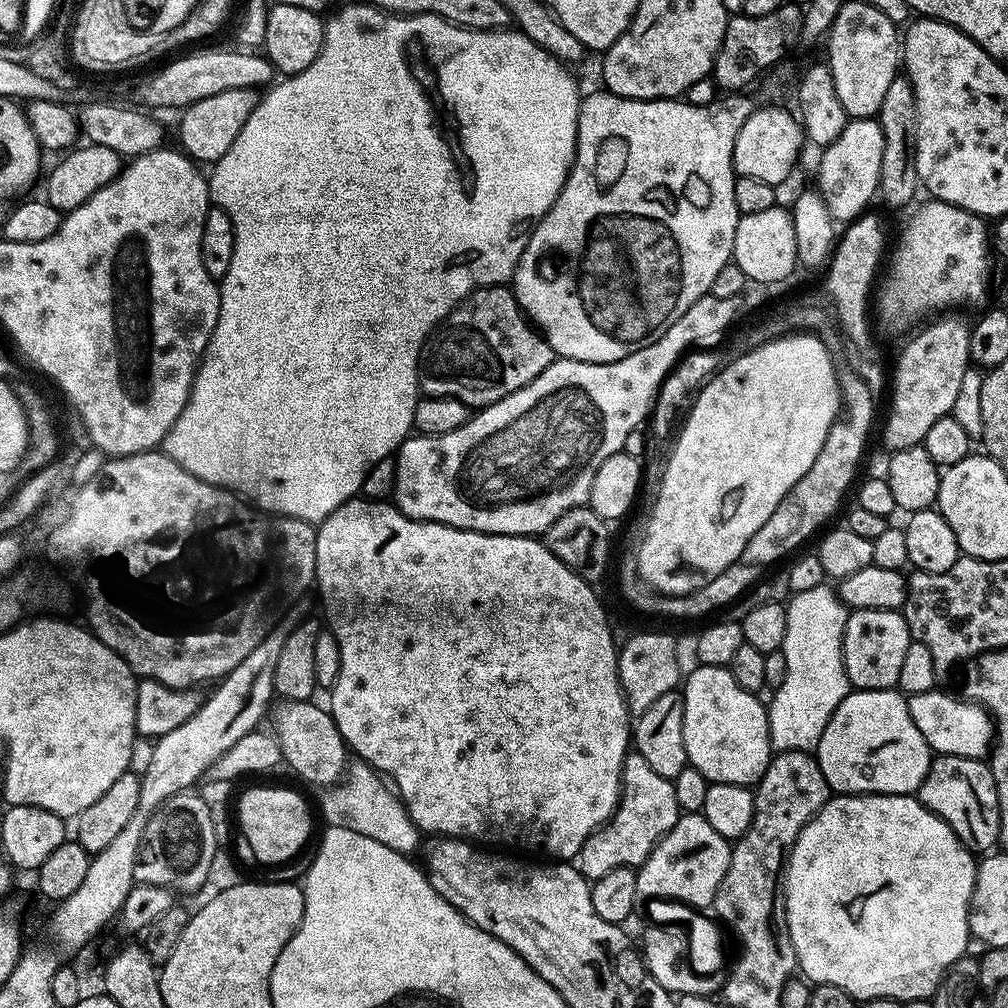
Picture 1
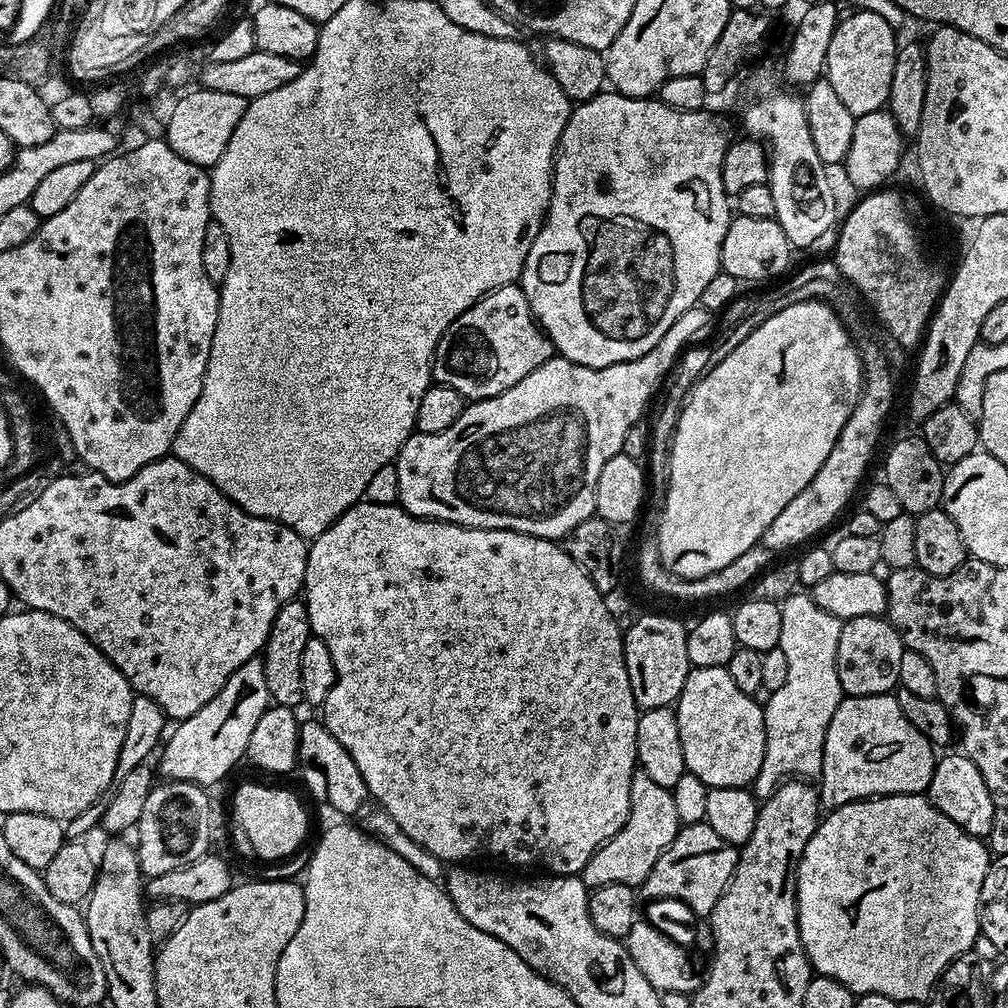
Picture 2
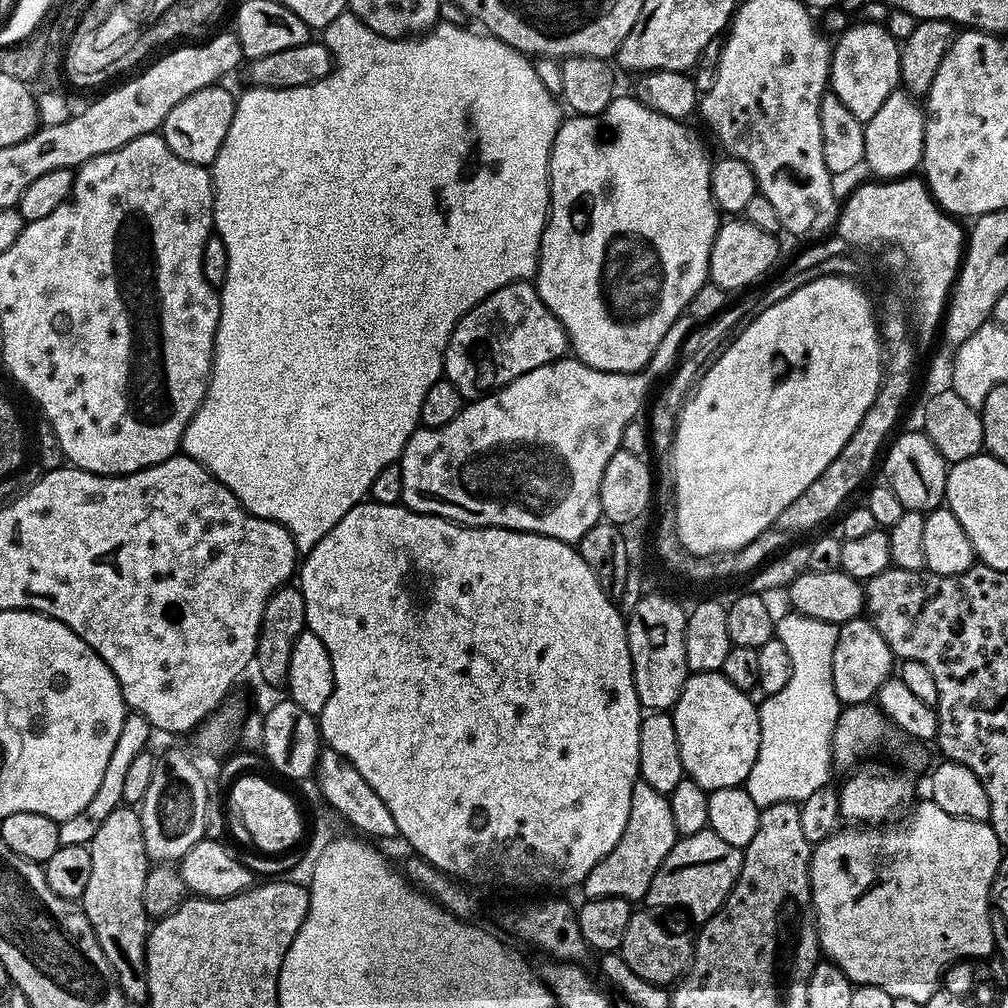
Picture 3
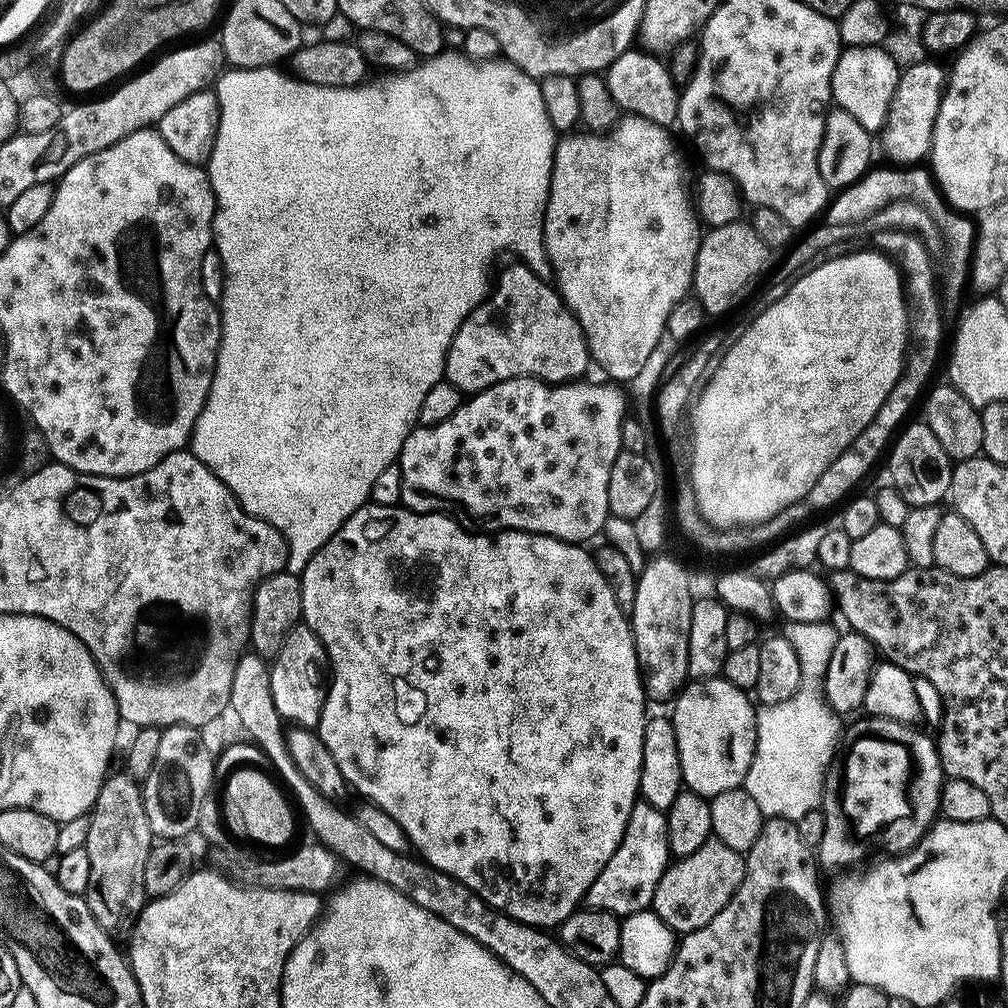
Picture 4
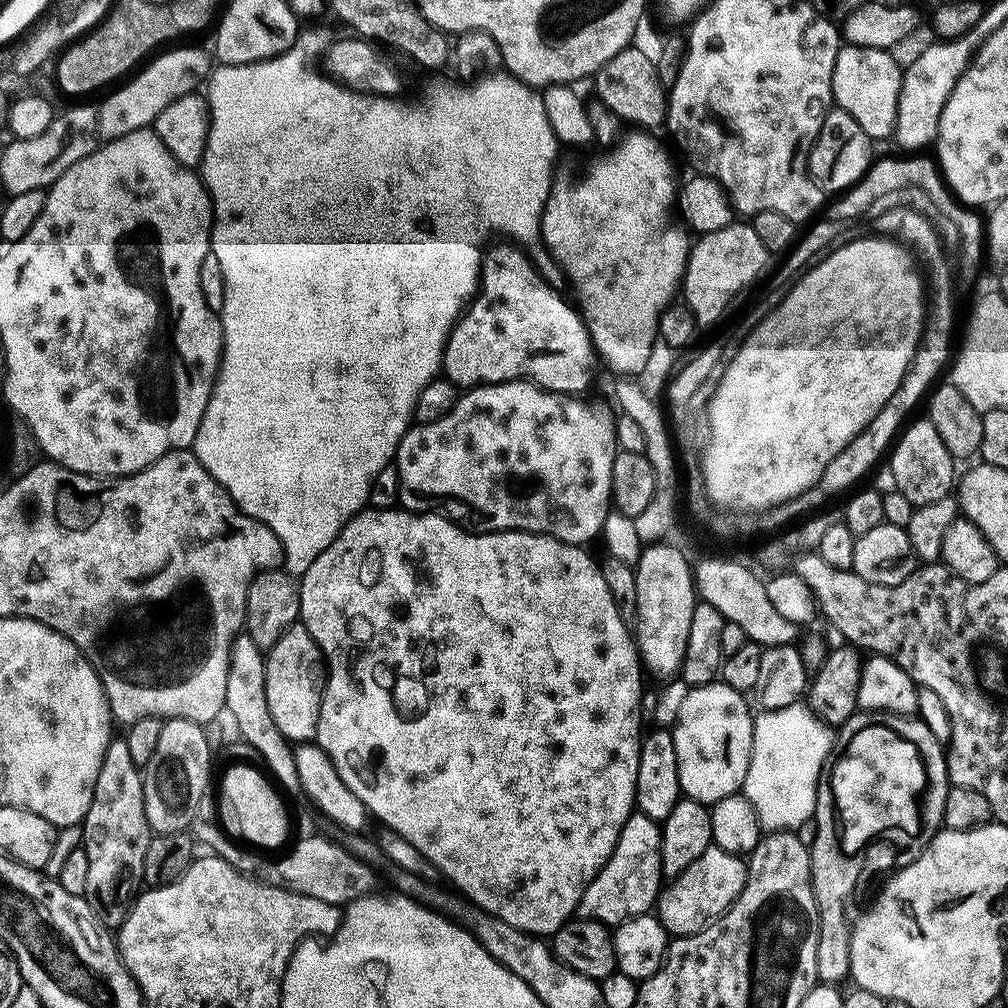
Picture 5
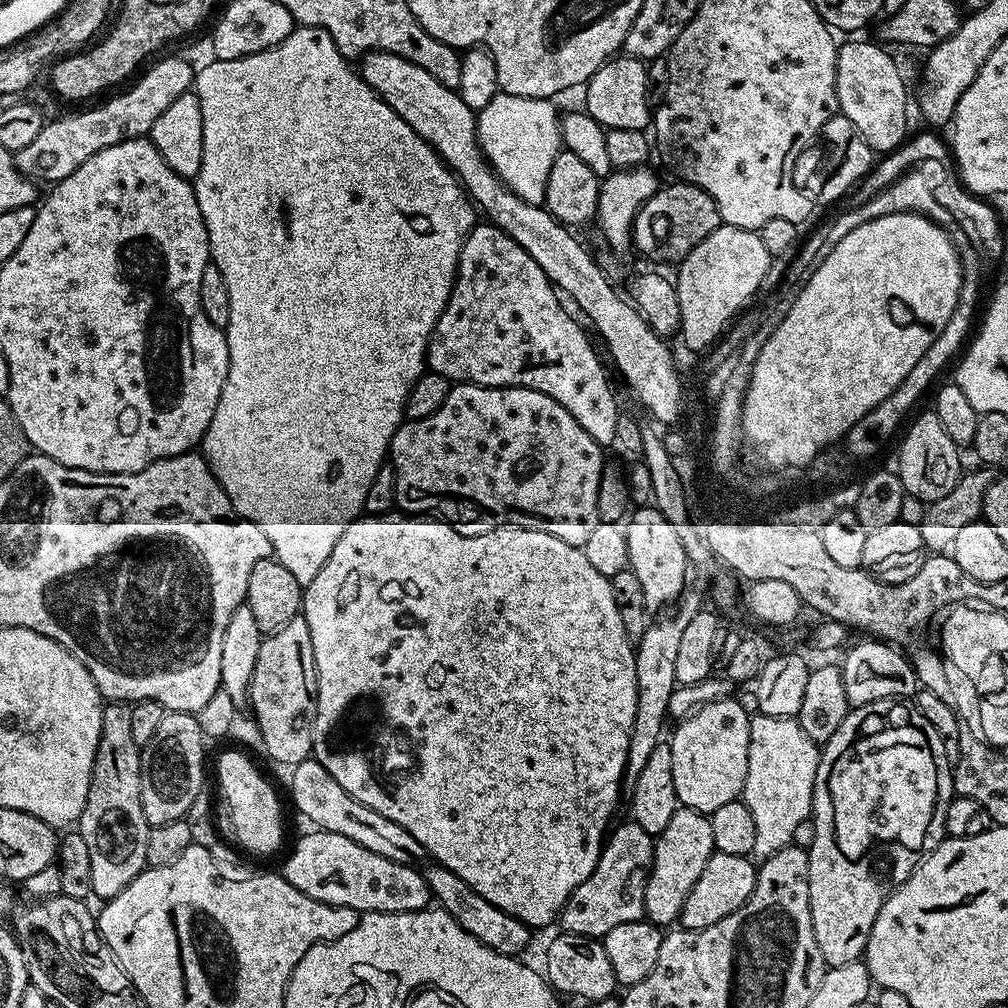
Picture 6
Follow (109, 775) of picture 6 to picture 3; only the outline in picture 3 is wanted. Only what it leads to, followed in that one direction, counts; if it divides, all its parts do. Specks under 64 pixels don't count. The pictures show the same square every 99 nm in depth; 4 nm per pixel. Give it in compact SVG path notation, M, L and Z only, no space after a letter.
M121 806L98 826L90 850L90 882L82 897L82 907L106 962L114 970L120 983L122 994L133 1005L143 1005L148 999L148 979L146 978L146 958L144 951L148 945L150 917L142 902L142 886L146 886L146 874L150 867L146 842L142 834L139 811L132 806Z

